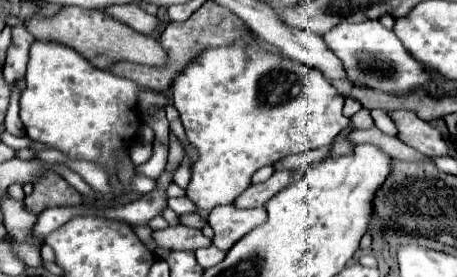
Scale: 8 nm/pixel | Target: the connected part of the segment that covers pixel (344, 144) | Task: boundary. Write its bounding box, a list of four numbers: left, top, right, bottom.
[329,127,355,157]

